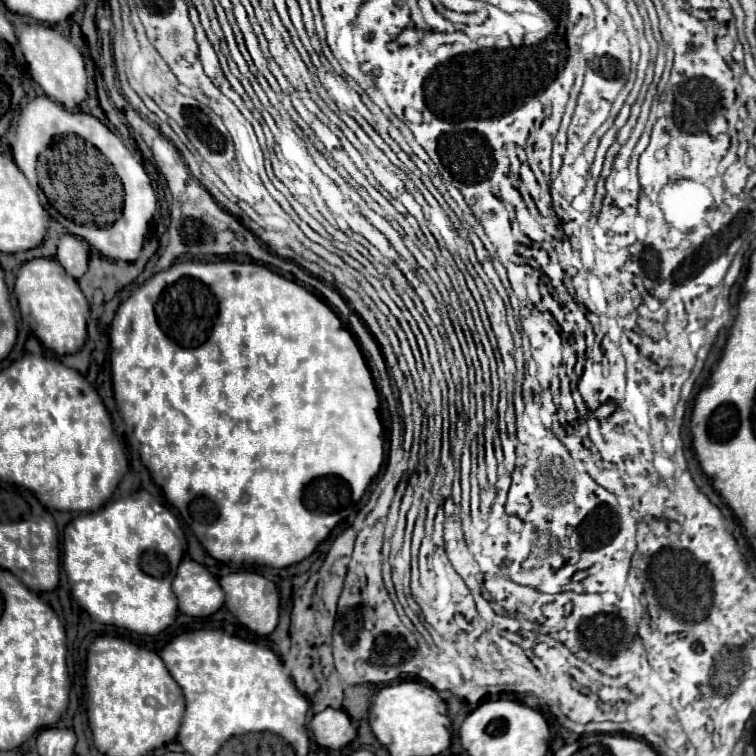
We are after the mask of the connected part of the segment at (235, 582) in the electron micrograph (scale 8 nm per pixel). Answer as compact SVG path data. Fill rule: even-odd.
M238 571L227 574L221 580L221 588L225 592L225 608L251 632L259 636L267 636L275 630L279 620L279 592L275 584L261 574L248 571Z

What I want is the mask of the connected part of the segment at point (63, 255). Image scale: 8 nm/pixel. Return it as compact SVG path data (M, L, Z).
M65 234L59 240L55 258L67 270L67 274L71 274L75 280L79 280L87 270L89 250L83 246L83 242L79 238L75 238L73 234Z

